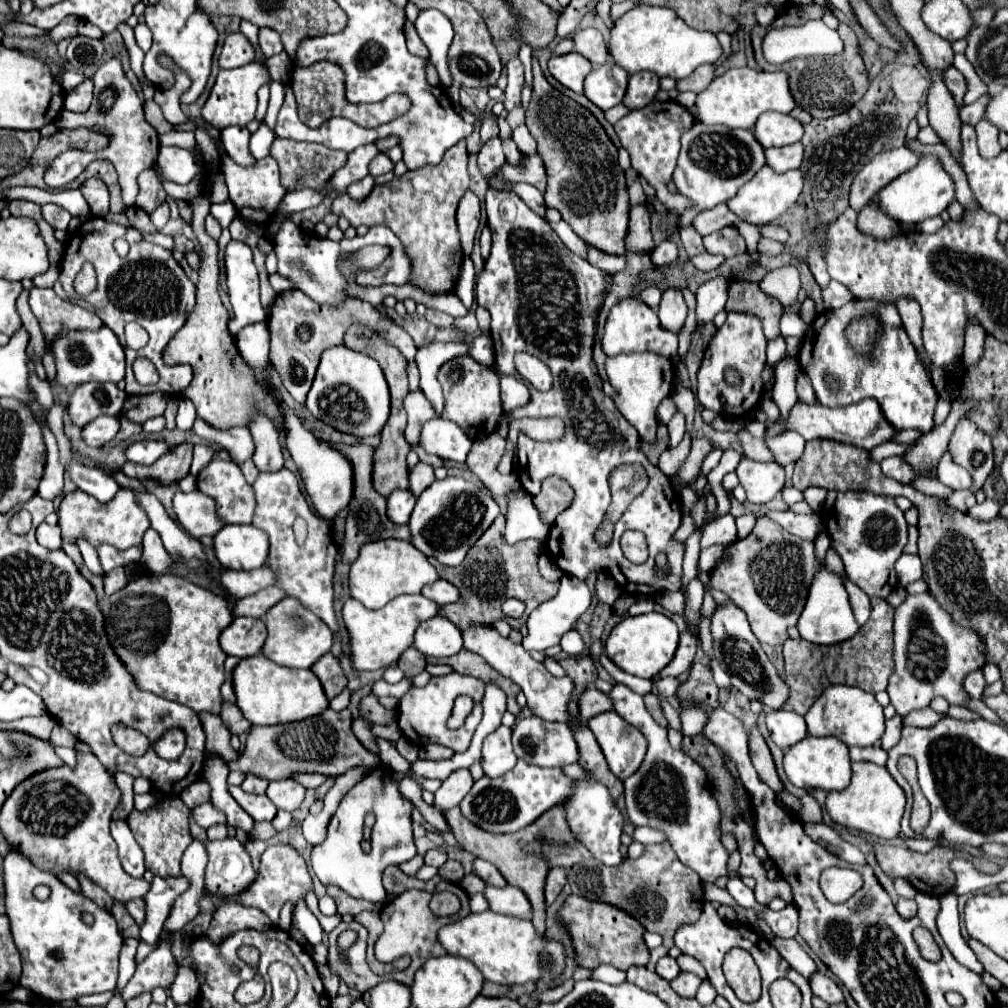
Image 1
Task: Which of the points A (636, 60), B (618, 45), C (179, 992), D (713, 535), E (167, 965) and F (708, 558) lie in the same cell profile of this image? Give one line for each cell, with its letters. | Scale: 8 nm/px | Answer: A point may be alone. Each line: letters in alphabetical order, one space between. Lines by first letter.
A B
C
D
E
F

